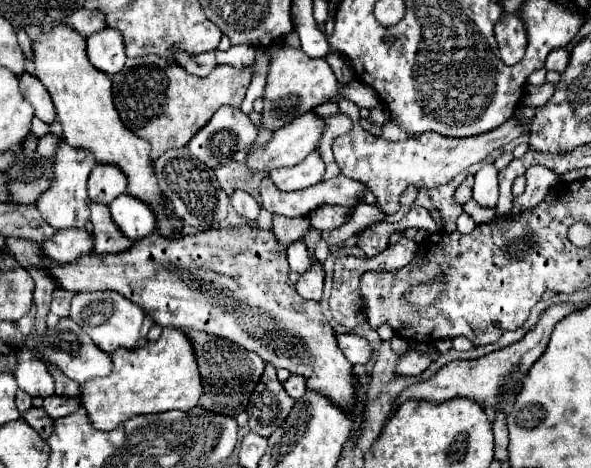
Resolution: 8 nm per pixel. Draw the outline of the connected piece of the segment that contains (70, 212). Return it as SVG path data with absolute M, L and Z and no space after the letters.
M66 141L60 143L58 151L54 153L56 165L54 165L54 179L50 181L50 189L42 193L38 201L38 211L42 213L44 221L54 229L70 229L70 227L84 227L88 221L88 193L86 193L86 181L96 165L92 153L86 149L74 149L66 145Z

